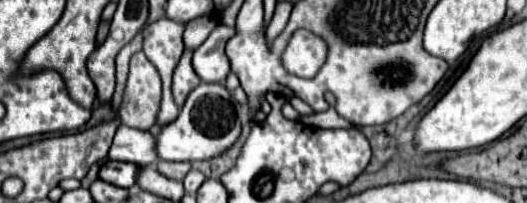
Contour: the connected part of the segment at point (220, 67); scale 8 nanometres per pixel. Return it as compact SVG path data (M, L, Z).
M217 25L201 47L193 53L193 69L203 83L223 83L231 71L229 59L225 55L225 45L233 37L236 29Z

